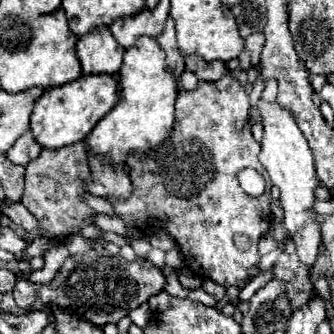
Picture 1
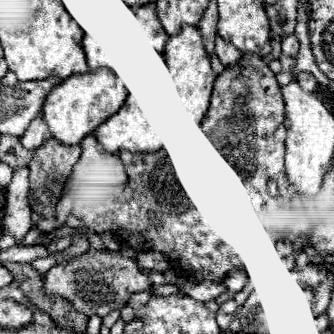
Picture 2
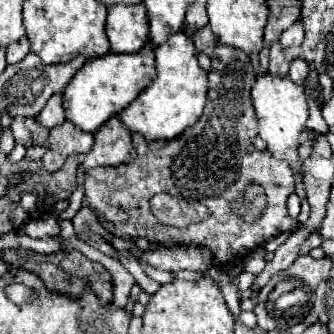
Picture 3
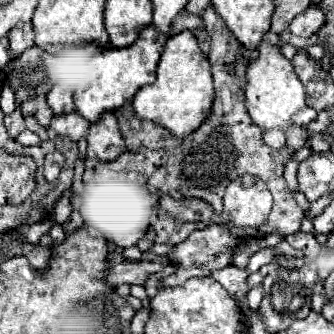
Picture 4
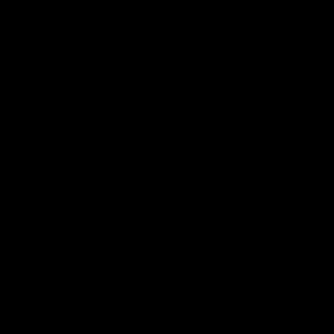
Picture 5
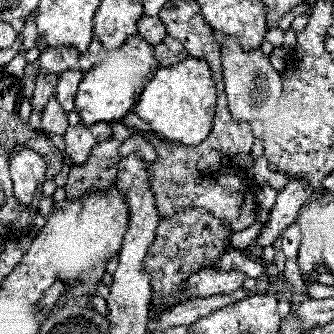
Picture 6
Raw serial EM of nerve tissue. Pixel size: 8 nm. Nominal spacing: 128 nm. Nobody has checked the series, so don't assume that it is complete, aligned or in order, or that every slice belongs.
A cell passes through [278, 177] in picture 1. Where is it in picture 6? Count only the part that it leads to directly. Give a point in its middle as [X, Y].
[253, 95]

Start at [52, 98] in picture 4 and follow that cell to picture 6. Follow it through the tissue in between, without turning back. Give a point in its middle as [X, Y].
[68, 83]

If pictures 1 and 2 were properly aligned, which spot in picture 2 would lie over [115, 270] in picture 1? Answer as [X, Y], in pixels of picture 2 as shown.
[103, 278]

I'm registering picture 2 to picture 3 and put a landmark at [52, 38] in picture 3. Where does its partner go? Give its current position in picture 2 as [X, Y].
[31, 49]

